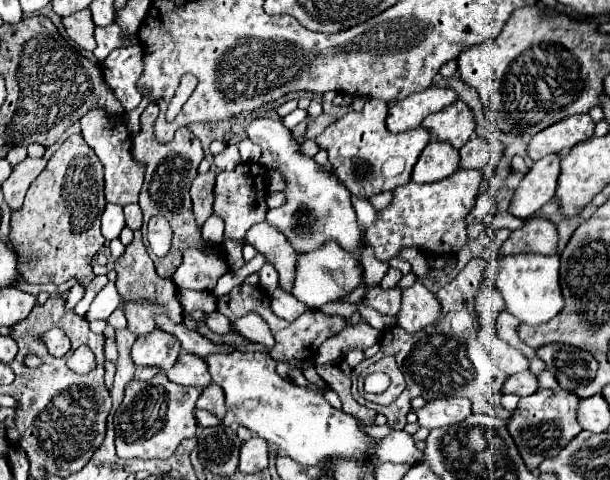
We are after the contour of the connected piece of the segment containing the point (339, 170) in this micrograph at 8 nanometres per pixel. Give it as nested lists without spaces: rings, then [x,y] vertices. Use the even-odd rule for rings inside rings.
[[[367,99],[365,107],[361,111],[349,111],[347,115],[343,115],[341,119],[337,119],[335,123],[331,123],[315,141],[319,143],[319,147],[325,147],[329,151],[329,163],[333,167],[333,173],[341,179],[341,183],[355,195],[361,199],[369,199],[377,193],[383,191],[391,191],[399,185],[405,185],[411,181],[411,171],[413,165],[417,163],[419,153],[425,149],[425,145],[429,143],[429,131],[425,131],[425,127],[417,127],[417,129],[409,129],[405,133],[389,133],[385,119],[387,119],[387,111],[389,105],[381,99]]]

